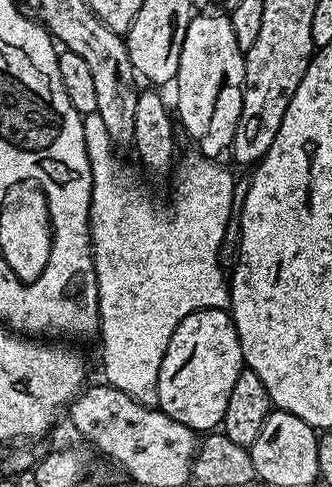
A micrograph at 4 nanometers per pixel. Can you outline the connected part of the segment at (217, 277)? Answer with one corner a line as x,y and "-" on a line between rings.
90,115
82,122
84,127
84,139
88,159
92,167
92,195
90,196
90,243
94,247
94,270
96,271
96,283
98,284
98,325
100,333
102,329
102,369
106,372
105,384
124,391
132,399
143,403
154,403
158,399
158,376
160,375
160,363
164,363
164,351
168,351
168,343
176,331
178,324
188,315
192,315
198,309
226,309
230,304
230,290
228,288
228,277
221,263
218,262
218,252
224,233
228,229
231,218
235,216
233,207
233,191
236,177
233,177
226,169
221,169
217,160
203,157
197,151
191,151
186,158
179,160
176,165
178,178
174,181
174,214
158,213
150,193
118,162
116,146
104,128
104,119
97,115

